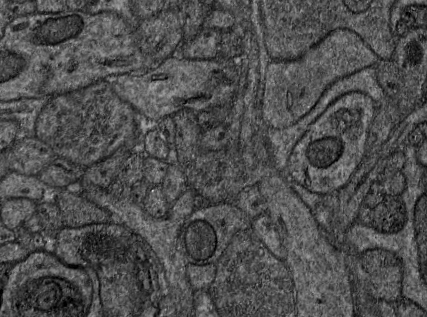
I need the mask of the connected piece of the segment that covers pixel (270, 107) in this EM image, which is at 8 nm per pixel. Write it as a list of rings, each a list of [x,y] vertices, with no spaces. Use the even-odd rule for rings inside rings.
[[[336,29],[296,60],[272,60],[265,75],[261,120],[274,129],[286,128],[304,117],[335,81],[363,68],[376,66],[380,58],[355,32]]]

